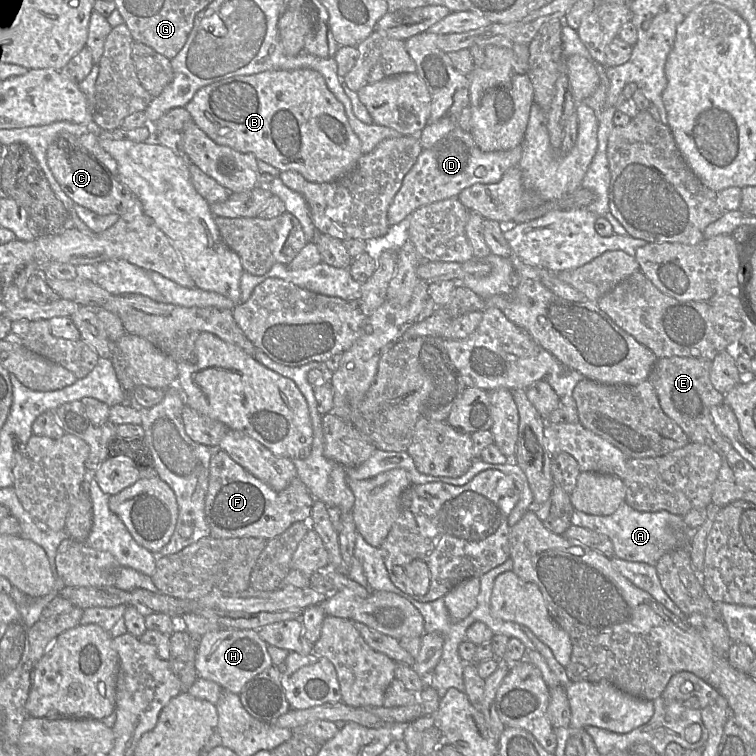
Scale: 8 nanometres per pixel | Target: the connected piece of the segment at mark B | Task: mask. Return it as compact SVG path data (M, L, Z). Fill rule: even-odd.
M313 69L226 78L199 89L185 108L215 143L251 153L280 172L298 172L310 182L328 183L345 177L363 155L343 104Z

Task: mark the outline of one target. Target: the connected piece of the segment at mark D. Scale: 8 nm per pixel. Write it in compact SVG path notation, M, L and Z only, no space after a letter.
M455 127L433 147L419 154L388 208L389 225L400 223L424 205L457 198L462 190L474 184L498 183L507 170L518 166L521 157L522 145L507 151L485 152L477 146L470 131Z

